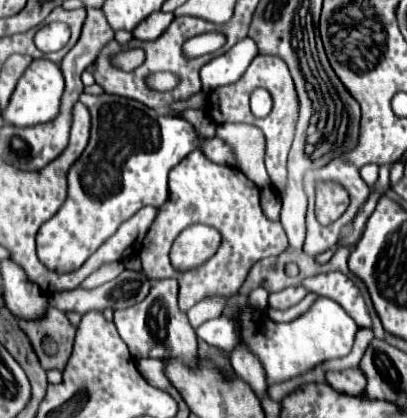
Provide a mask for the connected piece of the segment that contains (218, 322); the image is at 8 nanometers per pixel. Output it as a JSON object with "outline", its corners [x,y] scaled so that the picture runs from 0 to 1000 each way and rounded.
{"outline":[[[531,758],[531,763],[516,763],[506,768],[486,792],[482,801],[491,811],[501,811],[511,825],[526,825],[526,830],[541,830],[550,840],[570,835],[585,816],[585,792],[580,792],[580,773],[560,773],[555,758]]]}

